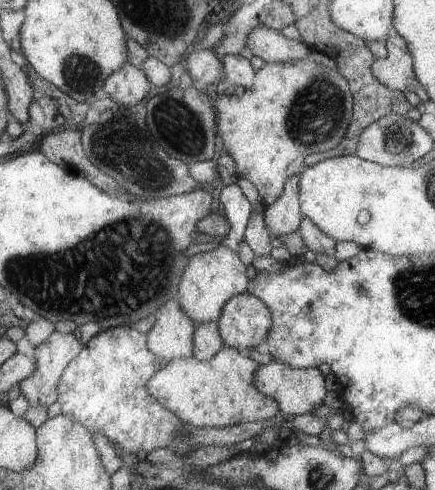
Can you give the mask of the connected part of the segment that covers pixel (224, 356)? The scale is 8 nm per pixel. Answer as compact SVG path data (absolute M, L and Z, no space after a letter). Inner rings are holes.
M223 346L210 359L201 361L195 357L172 358L163 369L149 380L148 390L161 406L172 411L184 423L195 427L230 427L253 420L269 420L277 412L277 404L272 398L261 394L253 384L253 374L259 364L247 354L233 347Z

